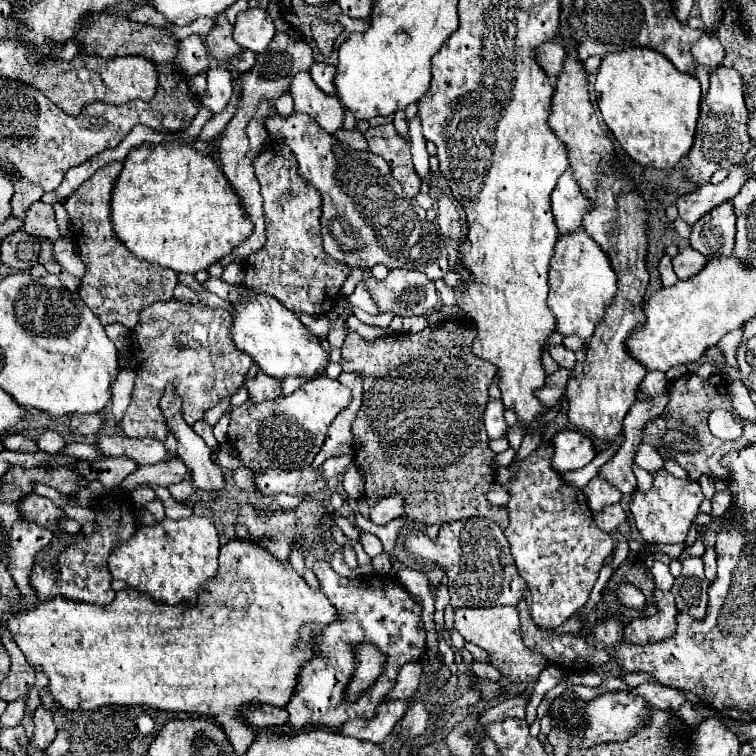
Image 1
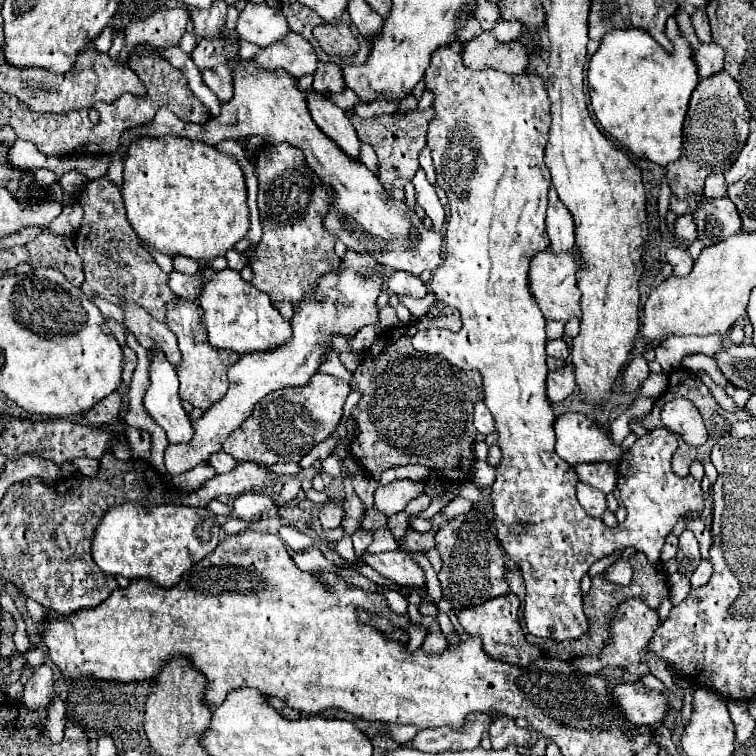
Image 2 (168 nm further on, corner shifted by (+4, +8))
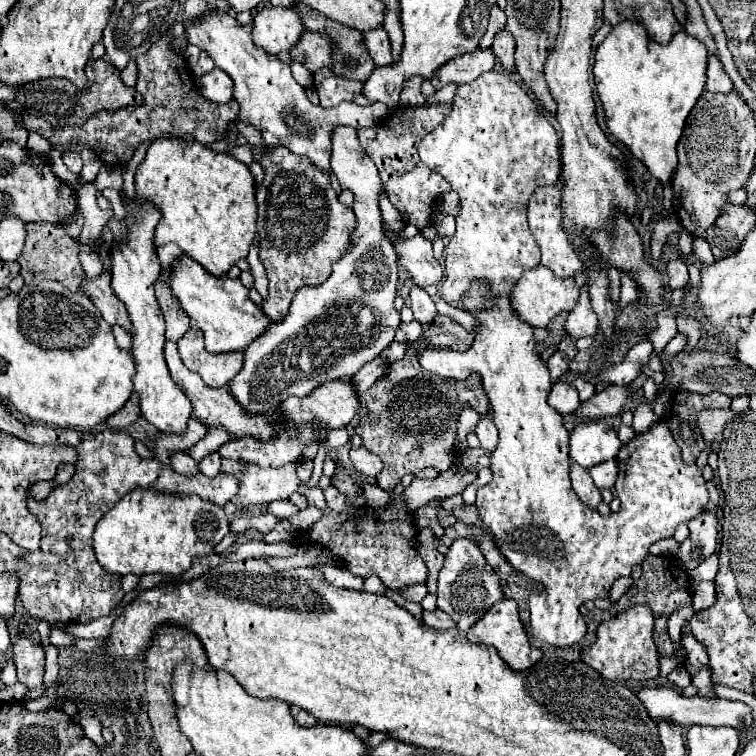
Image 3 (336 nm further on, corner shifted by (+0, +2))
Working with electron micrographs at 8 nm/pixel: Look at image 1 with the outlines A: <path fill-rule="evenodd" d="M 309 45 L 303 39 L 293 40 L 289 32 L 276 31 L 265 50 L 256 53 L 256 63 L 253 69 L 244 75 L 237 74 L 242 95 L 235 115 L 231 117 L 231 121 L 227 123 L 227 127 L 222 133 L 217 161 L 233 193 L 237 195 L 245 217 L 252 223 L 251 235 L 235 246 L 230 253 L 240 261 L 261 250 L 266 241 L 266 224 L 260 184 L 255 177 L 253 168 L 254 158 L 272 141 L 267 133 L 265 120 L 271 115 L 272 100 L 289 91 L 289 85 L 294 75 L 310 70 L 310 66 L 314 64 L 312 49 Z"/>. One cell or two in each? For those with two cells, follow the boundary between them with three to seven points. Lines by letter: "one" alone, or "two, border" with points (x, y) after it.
A: one

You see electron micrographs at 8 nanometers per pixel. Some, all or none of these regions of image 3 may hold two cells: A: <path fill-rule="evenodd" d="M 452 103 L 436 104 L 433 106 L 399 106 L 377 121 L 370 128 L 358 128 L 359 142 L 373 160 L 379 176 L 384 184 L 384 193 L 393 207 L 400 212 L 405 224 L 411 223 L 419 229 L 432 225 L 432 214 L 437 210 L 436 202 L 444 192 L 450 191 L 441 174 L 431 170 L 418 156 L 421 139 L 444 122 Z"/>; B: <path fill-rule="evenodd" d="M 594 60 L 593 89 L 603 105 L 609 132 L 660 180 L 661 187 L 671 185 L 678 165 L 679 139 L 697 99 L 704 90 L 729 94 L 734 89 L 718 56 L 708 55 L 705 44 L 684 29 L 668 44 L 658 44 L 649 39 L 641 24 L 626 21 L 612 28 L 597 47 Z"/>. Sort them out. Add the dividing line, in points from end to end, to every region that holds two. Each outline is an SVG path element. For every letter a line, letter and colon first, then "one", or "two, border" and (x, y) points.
A: one
B: two, border (708, 55), (706, 72), (704, 89)

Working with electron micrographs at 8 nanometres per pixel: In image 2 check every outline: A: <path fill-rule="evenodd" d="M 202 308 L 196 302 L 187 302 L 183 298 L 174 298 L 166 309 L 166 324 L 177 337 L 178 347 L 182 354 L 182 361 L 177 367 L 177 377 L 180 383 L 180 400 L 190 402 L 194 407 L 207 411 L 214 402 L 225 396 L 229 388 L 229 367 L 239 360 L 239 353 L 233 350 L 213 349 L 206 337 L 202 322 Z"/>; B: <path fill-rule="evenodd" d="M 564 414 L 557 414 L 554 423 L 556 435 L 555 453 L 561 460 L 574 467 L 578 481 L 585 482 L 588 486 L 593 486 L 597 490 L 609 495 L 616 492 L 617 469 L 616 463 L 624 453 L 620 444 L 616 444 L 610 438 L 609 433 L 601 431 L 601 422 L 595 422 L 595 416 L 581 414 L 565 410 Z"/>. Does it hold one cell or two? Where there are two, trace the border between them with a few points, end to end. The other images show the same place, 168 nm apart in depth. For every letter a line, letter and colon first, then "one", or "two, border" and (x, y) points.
A: one
B: two, border (614, 464), (601, 460), (576, 463), (573, 466)

